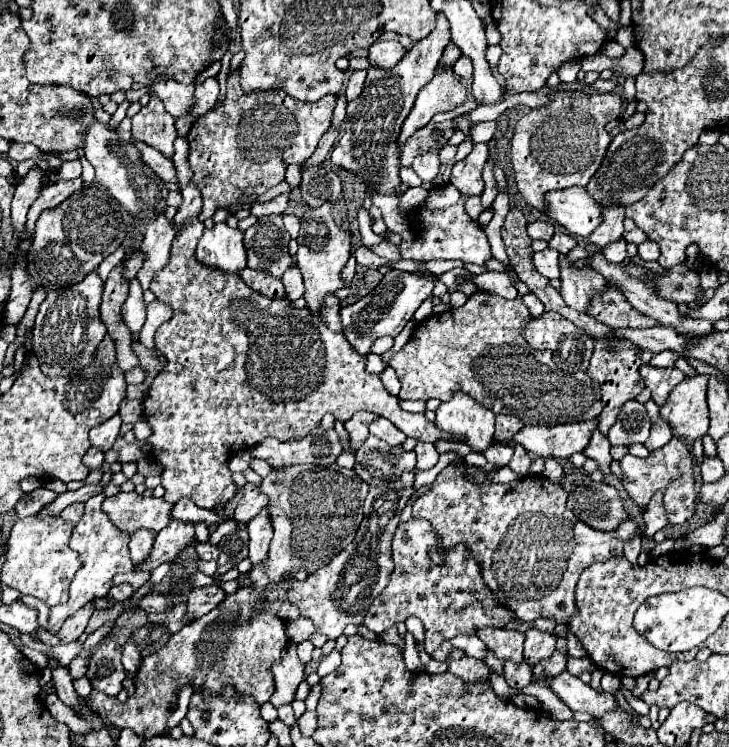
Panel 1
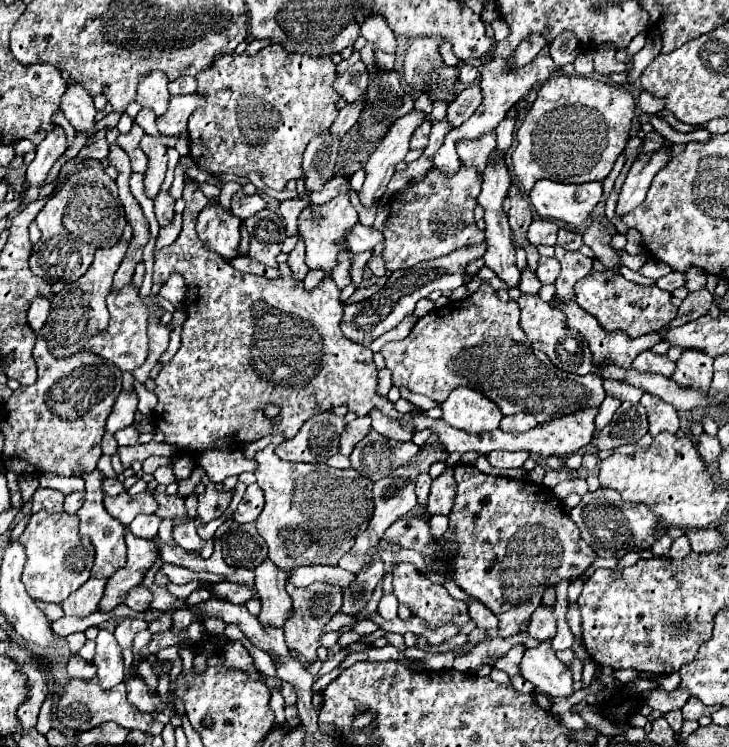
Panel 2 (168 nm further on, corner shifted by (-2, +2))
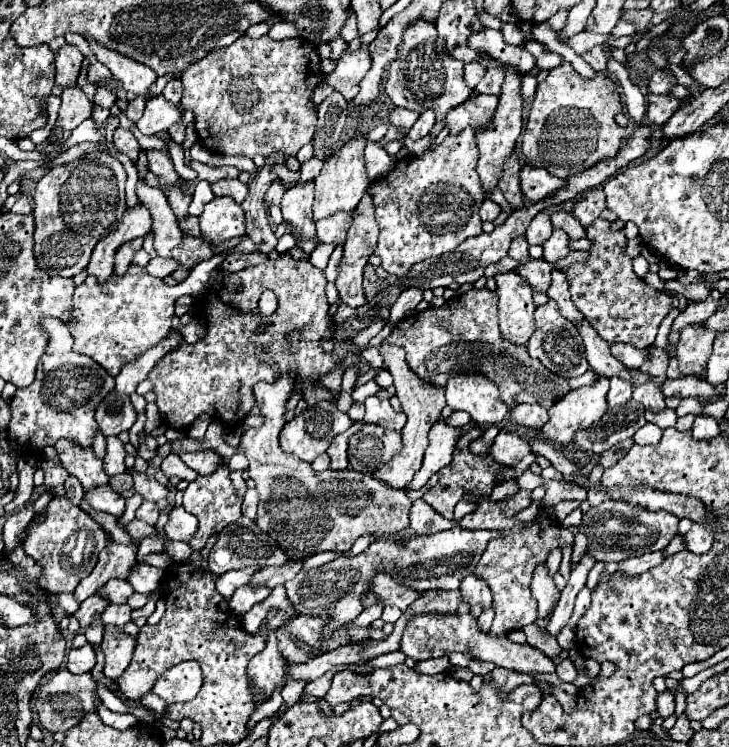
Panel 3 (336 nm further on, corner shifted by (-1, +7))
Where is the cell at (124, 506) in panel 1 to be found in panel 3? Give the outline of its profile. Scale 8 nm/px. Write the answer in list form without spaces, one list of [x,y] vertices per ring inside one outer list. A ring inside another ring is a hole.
[[[108,485],[102,489],[92,489],[90,493],[86,493],[86,501],[92,505],[92,509],[110,513],[114,517],[122,517],[124,509],[126,509],[126,499],[120,493],[116,493],[114,489],[110,489]]]

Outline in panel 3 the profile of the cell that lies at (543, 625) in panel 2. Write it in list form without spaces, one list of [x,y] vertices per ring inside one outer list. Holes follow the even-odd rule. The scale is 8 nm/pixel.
[[[538,565],[538,569],[534,571],[530,589],[532,589],[532,597],[538,601],[538,619],[546,619],[552,613],[552,609],[560,597],[552,577],[548,575],[546,565]]]

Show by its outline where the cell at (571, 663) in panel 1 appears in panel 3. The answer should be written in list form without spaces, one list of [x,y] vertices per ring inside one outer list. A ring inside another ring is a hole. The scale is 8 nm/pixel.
[[[534,623],[526,625],[522,628],[522,631],[526,635],[526,640],[529,645],[536,647],[536,649],[540,647],[552,659],[562,653],[562,647],[558,645],[558,641],[554,637],[550,637],[544,629],[540,629]]]

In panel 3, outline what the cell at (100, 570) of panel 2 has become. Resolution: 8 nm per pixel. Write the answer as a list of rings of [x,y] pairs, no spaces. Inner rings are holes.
[[[68,439],[58,441],[58,445],[54,445],[54,449],[58,451],[60,461],[66,467],[66,471],[70,475],[78,477],[84,491],[108,485],[108,475],[102,467],[102,461],[94,457],[92,449],[82,449],[80,445],[74,445]]]

